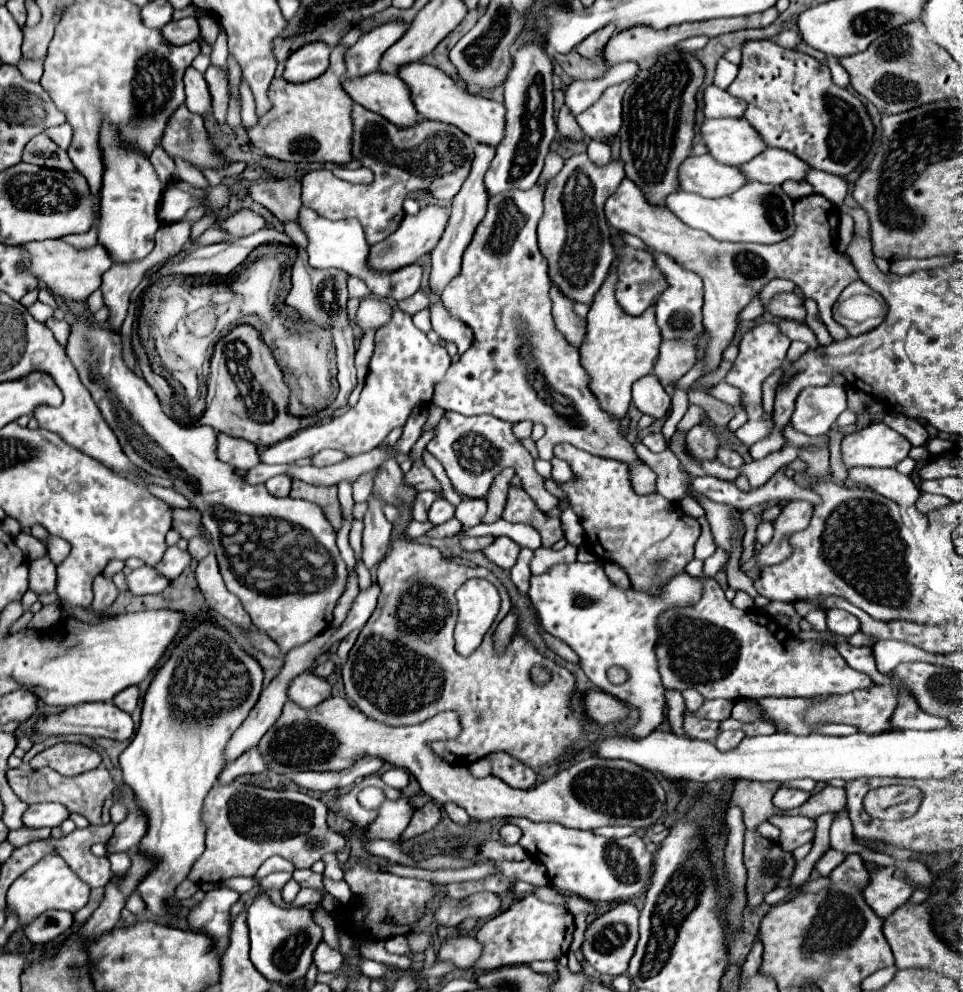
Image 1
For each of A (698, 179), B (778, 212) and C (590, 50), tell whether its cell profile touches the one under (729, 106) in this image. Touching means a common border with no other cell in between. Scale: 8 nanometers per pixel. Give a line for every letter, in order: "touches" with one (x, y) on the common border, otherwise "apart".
A: apart
B: apart
C: apart

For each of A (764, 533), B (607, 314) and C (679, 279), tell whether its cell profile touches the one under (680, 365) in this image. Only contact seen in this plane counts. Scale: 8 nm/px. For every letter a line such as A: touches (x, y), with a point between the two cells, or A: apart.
A: apart
B: touches (657, 356)
C: touches (681, 339)

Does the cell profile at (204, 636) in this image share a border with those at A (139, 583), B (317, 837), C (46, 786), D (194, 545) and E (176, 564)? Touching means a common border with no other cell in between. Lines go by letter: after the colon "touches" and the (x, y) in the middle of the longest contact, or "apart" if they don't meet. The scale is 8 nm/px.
A: apart
B: touches (204, 829)
C: touches (130, 790)
D: apart
E: apart

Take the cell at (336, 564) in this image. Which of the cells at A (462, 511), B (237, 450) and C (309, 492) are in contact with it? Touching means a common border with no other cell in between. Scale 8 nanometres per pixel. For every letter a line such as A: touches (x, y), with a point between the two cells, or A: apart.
A: apart
B: touches (219, 458)
C: touches (319, 507)

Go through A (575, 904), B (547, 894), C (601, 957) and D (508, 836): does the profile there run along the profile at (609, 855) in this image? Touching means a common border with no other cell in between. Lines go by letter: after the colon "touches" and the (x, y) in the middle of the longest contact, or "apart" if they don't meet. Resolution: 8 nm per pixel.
A: touches (583, 898)
B: touches (557, 889)
C: touches (622, 900)
D: touches (519, 829)

